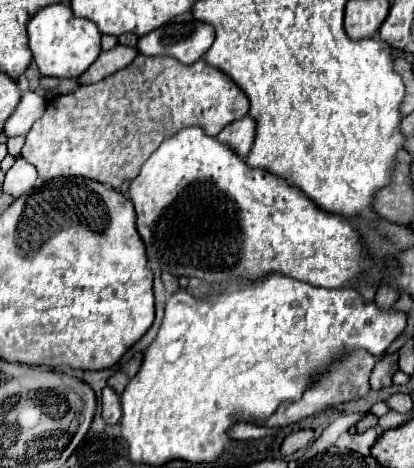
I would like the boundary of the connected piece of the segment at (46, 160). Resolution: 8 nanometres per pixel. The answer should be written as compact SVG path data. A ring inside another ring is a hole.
M137 55L125 69L101 79L93 85L83 85L75 93L59 95L47 103L41 119L37 119L27 133L21 157L29 161L41 179L57 177L85 177L117 189L125 179L133 179L147 157L177 131L197 125L207 135L217 135L223 127L247 115L249 101L245 93L221 71L207 65L203 59L193 65L181 65L173 57Z

